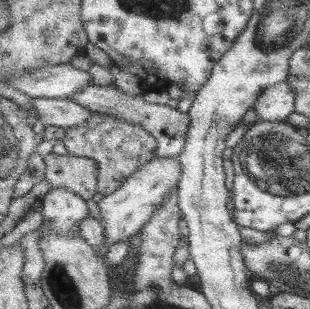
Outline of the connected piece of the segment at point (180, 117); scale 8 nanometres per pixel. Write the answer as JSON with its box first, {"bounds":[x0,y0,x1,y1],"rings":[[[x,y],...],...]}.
{"bounds":[68,84,191,157],"rings":[[[91,84],[85,86],[80,92],[68,97],[90,111],[104,114],[115,114],[126,119],[129,123],[141,124],[153,137],[157,138],[158,157],[178,157],[184,150],[191,118],[189,113],[178,111],[177,108],[169,107],[167,104],[148,103],[141,94],[127,95],[119,88]]]}

